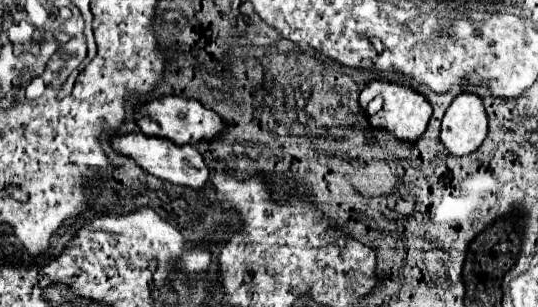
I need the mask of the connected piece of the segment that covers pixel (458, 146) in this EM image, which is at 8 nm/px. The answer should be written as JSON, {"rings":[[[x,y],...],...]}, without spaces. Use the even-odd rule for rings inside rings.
{"rings":[[[459,95],[445,111],[439,141],[449,155],[463,157],[477,151],[487,135],[487,115],[477,95]]]}

